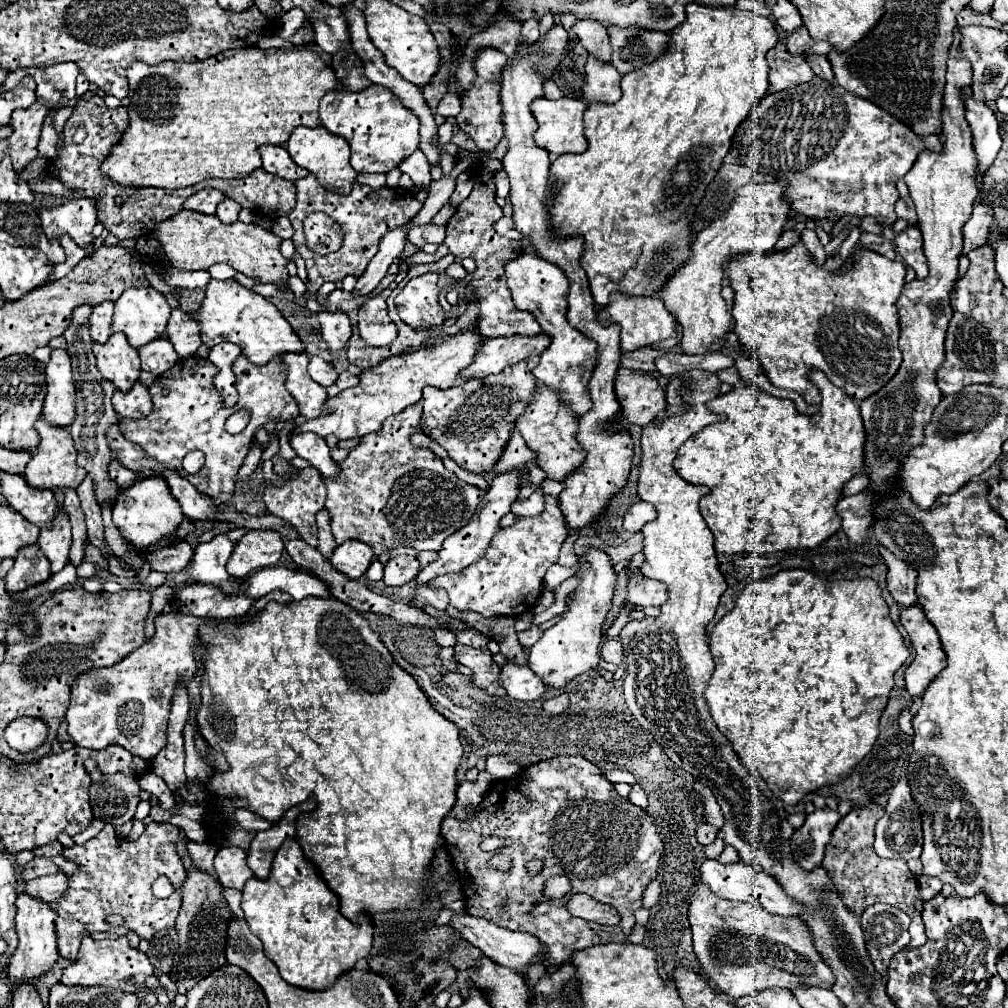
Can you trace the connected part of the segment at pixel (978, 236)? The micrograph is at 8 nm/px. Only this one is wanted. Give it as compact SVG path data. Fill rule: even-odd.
M981 197L975 201L975 209L971 219L967 221L967 225L963 227L963 251L961 255L967 255L969 251L987 245L989 241L989 225L991 225L991 209L987 209L987 205L981 203Z

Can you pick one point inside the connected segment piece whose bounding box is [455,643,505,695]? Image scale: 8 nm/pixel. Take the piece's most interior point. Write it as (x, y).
(486, 672)

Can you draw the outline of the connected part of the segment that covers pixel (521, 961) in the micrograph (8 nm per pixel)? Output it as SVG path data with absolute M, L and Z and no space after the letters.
M463 899L451 903L451 905L443 907L443 909L451 909L451 911L455 913L453 919L449 921L449 925L453 927L453 931L455 931L461 939L469 941L473 947L479 947L485 957L497 961L497 963L503 965L503 967L511 967L511 969L515 969L515 971L521 973L521 975L527 971L527 975L523 975L523 979L527 981L527 985L529 985L531 989L535 987L535 981L539 981L539 977L543 977L543 973L545 973L543 961L531 963L533 957L543 951L543 945L541 945L535 937L531 937L531 935L527 935L527 933L521 933L521 931L511 931L511 929L499 927L497 923L485 921L485 919L481 919L481 917L471 917L471 915L465 911L465 900Z

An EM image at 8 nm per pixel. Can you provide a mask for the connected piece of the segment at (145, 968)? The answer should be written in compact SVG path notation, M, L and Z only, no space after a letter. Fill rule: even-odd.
M87 935L87 937L83 937L79 959L75 963L71 963L63 971L63 975L61 975L59 981L63 985L83 985L83 987L103 985L103 987L121 989L121 991L127 991L127 993L143 993L143 991L147 991L145 979L151 973L153 973L153 965L149 963L147 955L145 953L139 953L133 947L129 947L127 937L93 941L91 935Z

